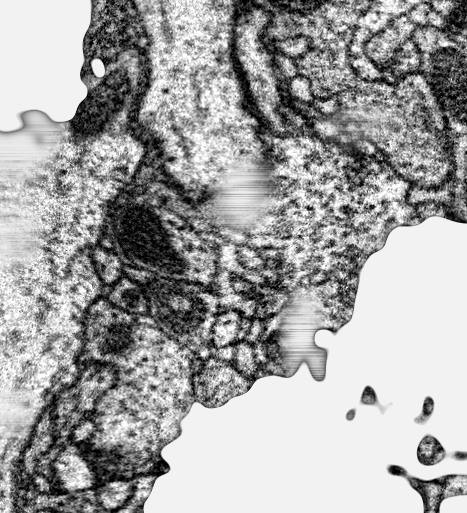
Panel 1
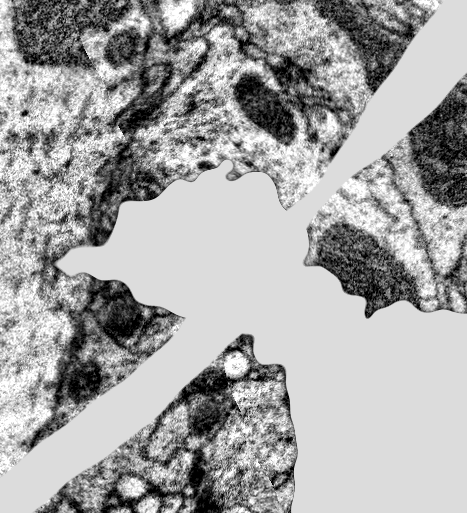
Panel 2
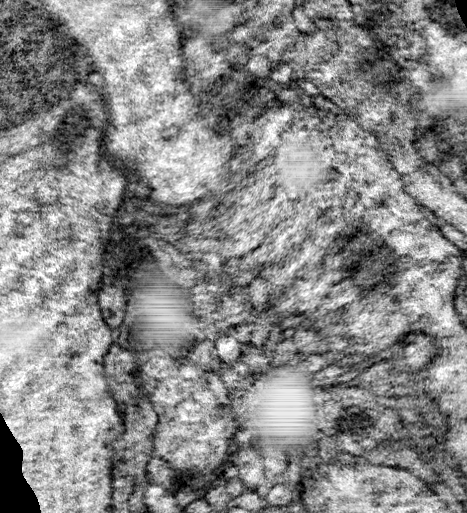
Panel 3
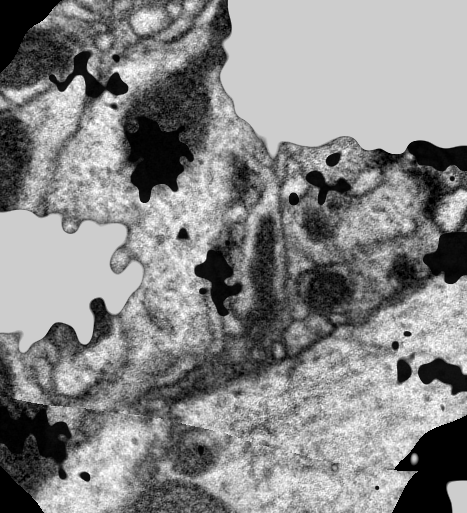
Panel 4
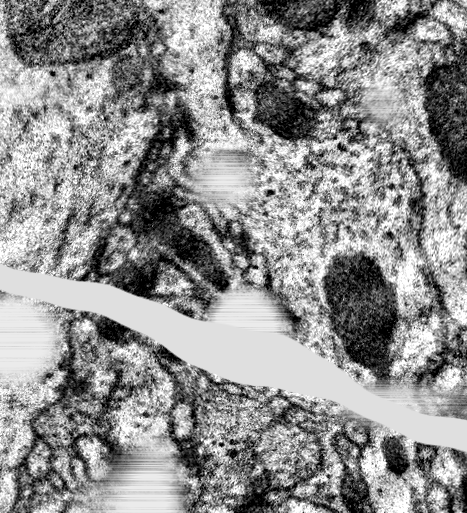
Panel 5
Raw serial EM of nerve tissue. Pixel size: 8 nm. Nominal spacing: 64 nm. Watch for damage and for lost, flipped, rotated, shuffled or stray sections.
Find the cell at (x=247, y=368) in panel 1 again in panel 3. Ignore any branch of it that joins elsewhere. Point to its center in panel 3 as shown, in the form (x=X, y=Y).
(x=258, y=361)

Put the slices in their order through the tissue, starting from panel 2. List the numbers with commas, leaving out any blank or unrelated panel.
2, 4, 5, 3, 1

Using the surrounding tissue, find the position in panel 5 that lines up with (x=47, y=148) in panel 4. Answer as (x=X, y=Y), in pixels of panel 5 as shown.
(x=431, y=191)

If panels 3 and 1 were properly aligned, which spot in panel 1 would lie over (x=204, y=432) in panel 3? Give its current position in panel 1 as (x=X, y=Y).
(x=160, y=415)

